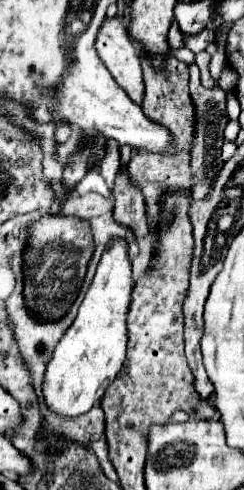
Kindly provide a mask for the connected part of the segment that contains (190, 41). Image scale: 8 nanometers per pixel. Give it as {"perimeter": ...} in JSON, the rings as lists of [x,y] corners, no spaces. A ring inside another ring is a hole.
{"perimeter":[[[203,29],[203,31],[197,33],[197,35],[183,35],[183,45],[185,45],[187,49],[191,49],[193,53],[199,53],[199,51],[203,51],[203,49],[209,45],[211,39],[215,39],[215,31]]]}

